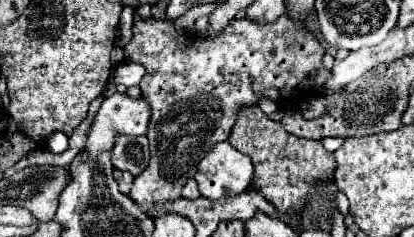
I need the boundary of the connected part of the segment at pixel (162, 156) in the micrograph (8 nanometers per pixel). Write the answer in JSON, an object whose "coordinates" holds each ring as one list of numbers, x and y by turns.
{"coordinates":[[280,16,276,24,268,24,266,28,256,28,246,18,232,20,214,40,200,40,196,34,178,36,172,22,162,20,136,20,132,26,132,40,124,46,124,56,130,62,142,64,146,68,144,78,140,80,142,98,152,110,152,118,148,124,148,140,150,140,150,164,148,168,134,178,134,186,130,196,140,204,142,212,148,210,154,202,174,200,180,194,182,186,188,178,196,174,196,164,202,156,212,148,212,144,228,140,238,114,244,110,242,106,258,106,260,98,268,96,282,110,290,110,298,90,302,90,302,82,308,82,304,92,322,94,326,82,330,80,330,70,322,64,324,46,314,38,314,34,294,22,290,16]]}

